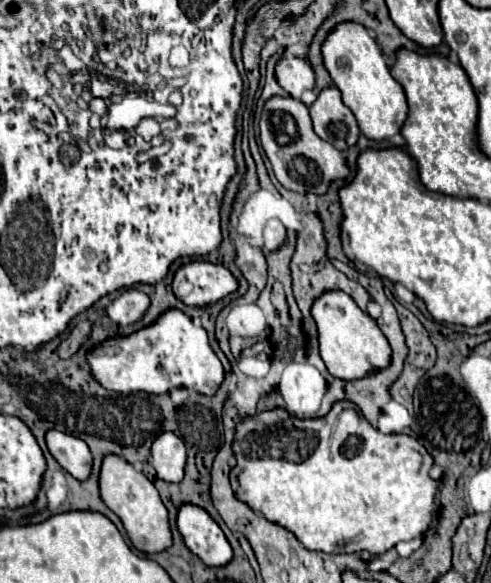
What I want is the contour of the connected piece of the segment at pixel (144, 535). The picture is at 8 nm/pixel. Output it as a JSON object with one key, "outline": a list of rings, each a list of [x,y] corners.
{"outline":[[[114,454],[104,458],[100,472],[100,496],[104,504],[122,520],[126,534],[136,550],[144,554],[158,554],[172,546],[172,532],[166,506],[162,504],[154,484],[142,472],[134,470],[130,462],[124,462],[124,458],[116,458]]]}

